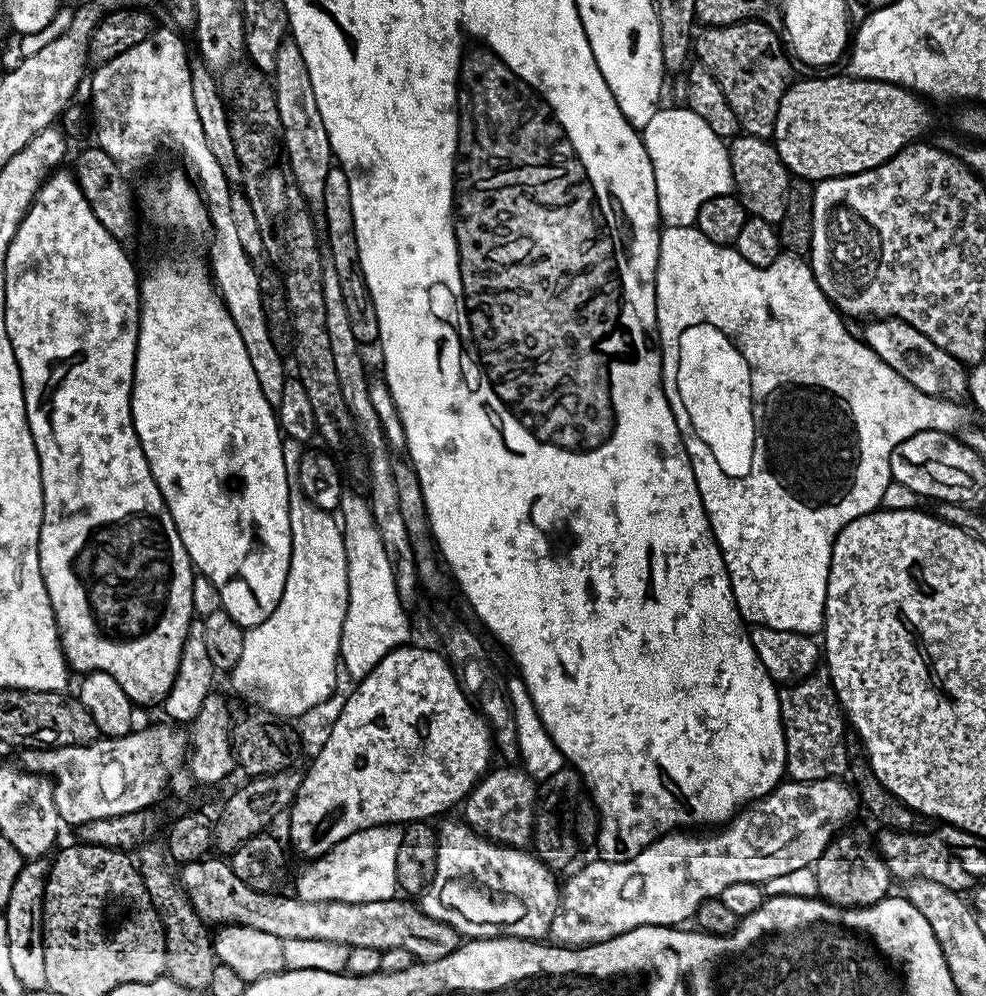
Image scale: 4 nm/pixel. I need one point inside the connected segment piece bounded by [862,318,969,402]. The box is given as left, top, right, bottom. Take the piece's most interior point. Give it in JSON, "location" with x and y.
{"location":[927,367]}

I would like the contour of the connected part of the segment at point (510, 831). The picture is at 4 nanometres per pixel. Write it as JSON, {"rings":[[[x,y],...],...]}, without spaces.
{"rings":[[[493,767],[477,780],[476,787],[463,801],[462,819],[478,835],[493,840],[495,844],[505,844],[507,848],[527,849],[532,843],[532,827],[536,821],[538,784],[524,771],[523,767],[502,767],[506,768]]]}

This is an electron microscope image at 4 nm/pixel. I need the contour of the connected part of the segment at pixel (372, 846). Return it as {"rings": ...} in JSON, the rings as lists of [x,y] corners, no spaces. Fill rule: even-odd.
{"rings":[[[377,826],[350,834],[324,856],[317,856],[300,876],[299,895],[313,900],[378,902],[397,895],[396,863],[401,829],[396,826]]]}

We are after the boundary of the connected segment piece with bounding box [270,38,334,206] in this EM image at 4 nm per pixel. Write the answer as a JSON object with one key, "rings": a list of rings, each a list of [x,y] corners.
{"rings":[[[285,38],[278,46],[278,58],[270,73],[276,89],[278,118],[282,122],[282,151],[286,157],[286,167],[292,181],[304,195],[310,206],[322,202],[322,190],[326,186],[326,174],[334,166],[330,138],[326,138],[326,126],[322,126],[322,114],[318,114],[318,102],[314,102],[314,86],[310,86],[310,70],[302,62],[302,50],[295,40]]]}

